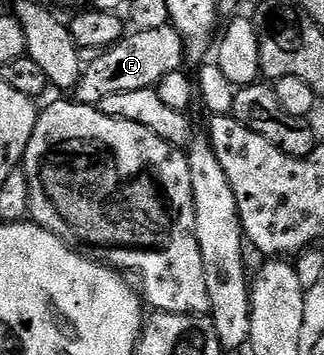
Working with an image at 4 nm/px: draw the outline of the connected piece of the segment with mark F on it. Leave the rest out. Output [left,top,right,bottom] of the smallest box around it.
[72,24,184,107]

